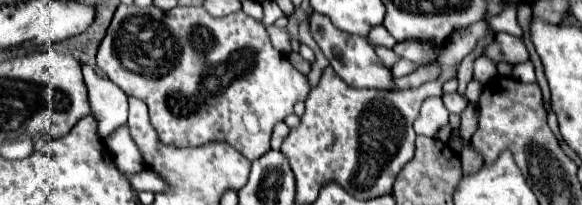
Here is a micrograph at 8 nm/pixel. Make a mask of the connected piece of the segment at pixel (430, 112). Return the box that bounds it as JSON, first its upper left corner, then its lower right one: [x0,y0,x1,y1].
[414,96,448,138]

